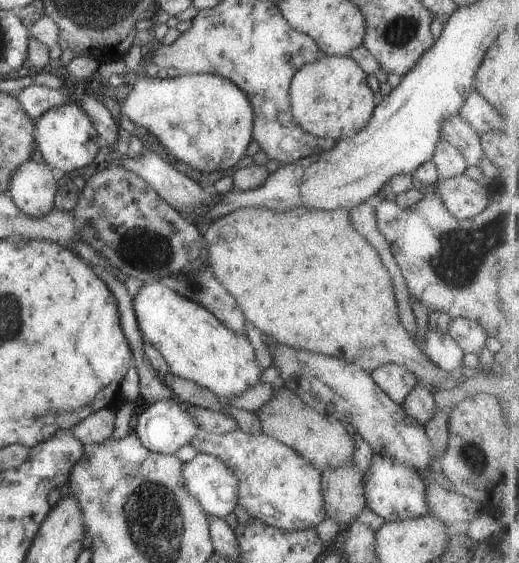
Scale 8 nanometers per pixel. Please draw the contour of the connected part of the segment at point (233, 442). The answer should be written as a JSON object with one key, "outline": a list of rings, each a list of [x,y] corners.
{"outline":[[[199,428],[190,445],[194,446],[198,453],[211,454],[221,458],[233,470],[238,481],[237,504],[243,506],[258,521],[281,528],[284,532],[292,532],[316,528],[320,522],[326,520],[327,512],[321,490],[322,473],[292,448],[278,442],[275,438],[264,433],[251,435],[244,433],[239,428],[223,435],[209,433]]]}

